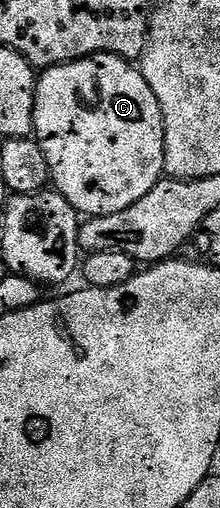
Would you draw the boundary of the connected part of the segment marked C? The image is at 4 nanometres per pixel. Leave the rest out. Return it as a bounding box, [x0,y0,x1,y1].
[33,52,165,217]

